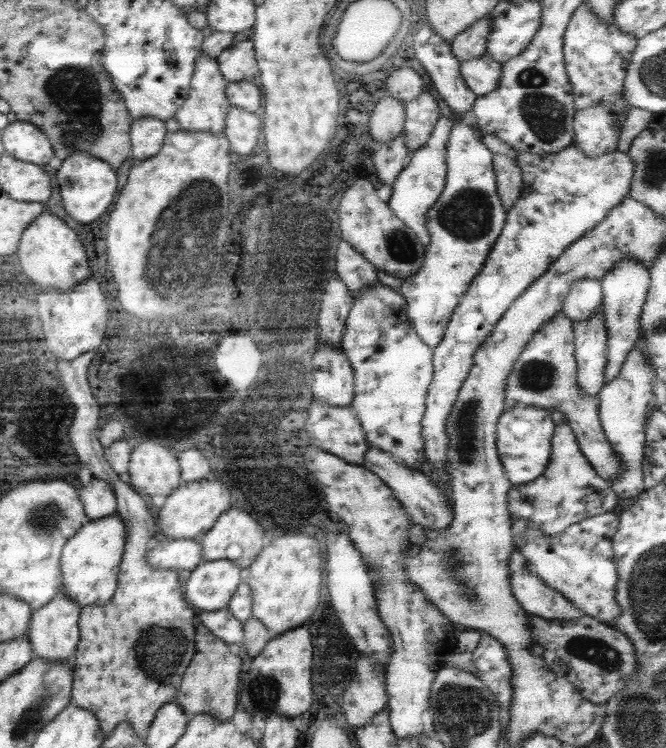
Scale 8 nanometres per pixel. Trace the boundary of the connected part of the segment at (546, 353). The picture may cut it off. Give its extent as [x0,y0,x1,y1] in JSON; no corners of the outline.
[504,311,622,482]

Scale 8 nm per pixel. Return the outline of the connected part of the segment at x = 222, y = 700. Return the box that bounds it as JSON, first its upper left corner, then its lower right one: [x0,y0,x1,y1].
[173,622,242,723]

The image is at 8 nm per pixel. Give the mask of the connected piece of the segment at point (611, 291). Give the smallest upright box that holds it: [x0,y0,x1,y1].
[599,257,650,383]

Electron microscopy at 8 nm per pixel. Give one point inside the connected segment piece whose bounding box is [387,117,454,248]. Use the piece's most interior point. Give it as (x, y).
(418, 187)

